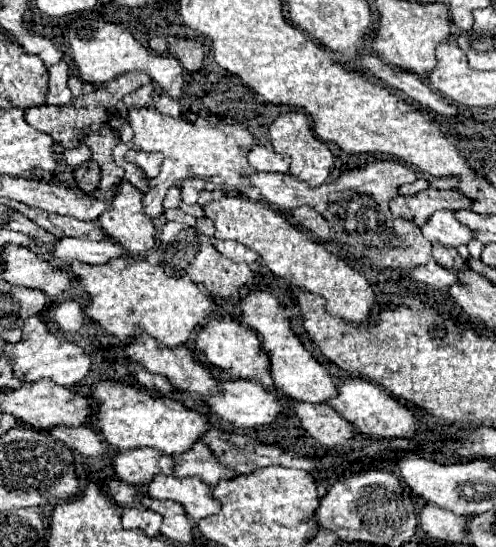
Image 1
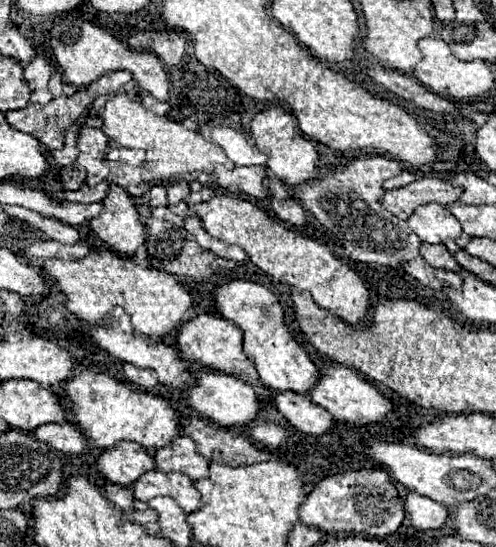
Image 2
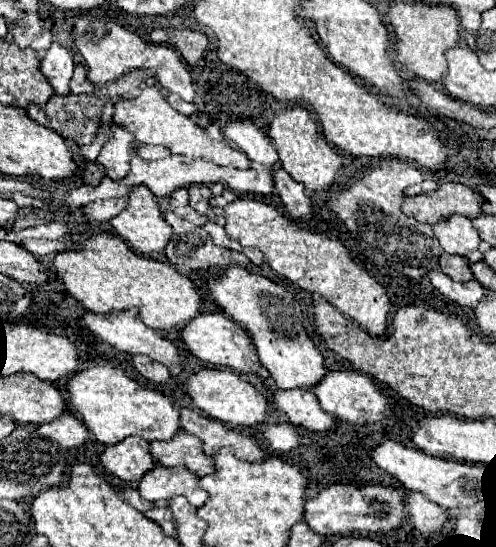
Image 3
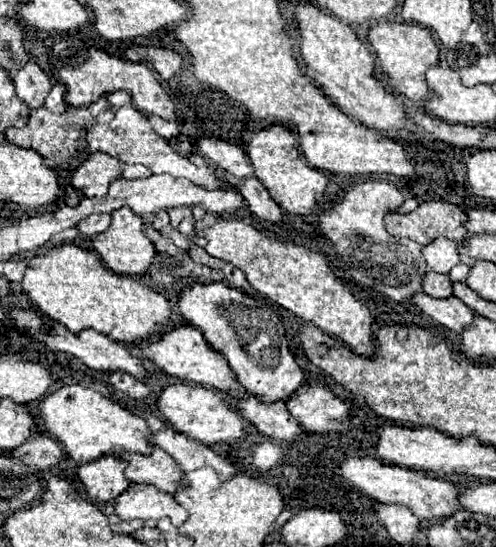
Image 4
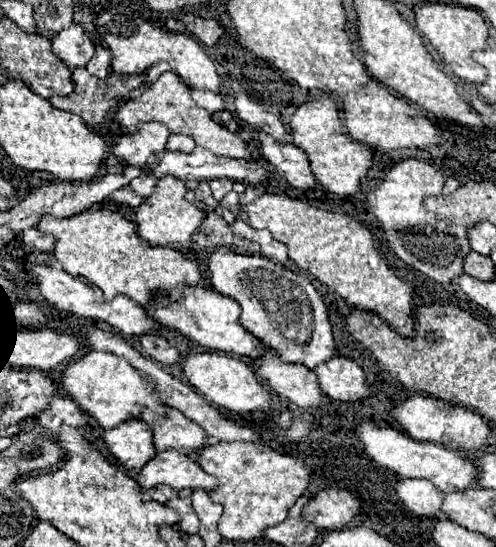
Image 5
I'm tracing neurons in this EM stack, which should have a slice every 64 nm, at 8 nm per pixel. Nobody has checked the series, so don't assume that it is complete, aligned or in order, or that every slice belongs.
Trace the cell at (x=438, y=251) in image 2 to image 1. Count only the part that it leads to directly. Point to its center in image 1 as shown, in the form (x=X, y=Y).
(x=451, y=260)

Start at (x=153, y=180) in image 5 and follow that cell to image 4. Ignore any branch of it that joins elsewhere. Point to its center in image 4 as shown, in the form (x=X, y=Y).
(x=96, y=224)

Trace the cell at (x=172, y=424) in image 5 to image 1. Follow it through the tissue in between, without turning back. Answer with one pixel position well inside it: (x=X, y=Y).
(x=198, y=462)

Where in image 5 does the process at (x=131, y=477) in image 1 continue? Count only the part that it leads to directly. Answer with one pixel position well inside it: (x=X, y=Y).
(x=131, y=444)

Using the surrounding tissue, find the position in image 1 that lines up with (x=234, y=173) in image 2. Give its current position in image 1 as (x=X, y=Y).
(x=252, y=175)

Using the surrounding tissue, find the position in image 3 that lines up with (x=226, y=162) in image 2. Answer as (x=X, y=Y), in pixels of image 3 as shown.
(x=244, y=164)

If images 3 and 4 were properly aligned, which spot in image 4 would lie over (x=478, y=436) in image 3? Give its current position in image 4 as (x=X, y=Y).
(x=459, y=453)

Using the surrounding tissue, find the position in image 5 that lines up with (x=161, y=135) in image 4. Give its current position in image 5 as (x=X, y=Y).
(x=202, y=106)

